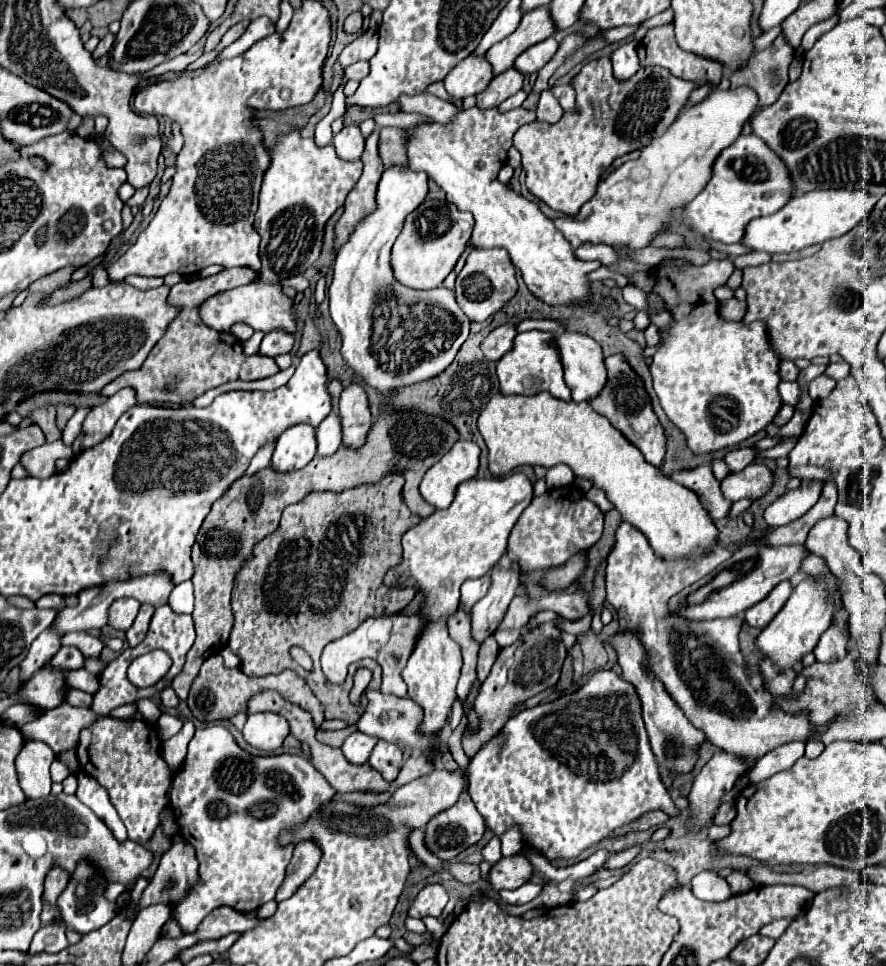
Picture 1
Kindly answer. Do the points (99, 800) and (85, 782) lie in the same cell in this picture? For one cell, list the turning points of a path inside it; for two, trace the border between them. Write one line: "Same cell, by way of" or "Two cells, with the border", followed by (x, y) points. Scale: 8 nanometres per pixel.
Same cell, by way of (87, 800)

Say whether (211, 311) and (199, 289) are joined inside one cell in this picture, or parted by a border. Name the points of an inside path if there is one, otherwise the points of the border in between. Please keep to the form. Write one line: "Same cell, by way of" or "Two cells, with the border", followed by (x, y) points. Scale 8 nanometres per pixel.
Two cells, with the border (221, 333), (210, 328), (202, 320), (199, 307), (205, 302), (205, 299), (228, 290), (233, 290), (238, 286), (251, 284), (257, 279)

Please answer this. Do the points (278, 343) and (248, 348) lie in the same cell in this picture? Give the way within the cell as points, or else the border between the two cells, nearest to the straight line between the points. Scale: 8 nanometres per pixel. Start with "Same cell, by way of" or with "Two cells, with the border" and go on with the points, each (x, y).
Two cells, with the border (257, 355), (258, 350), (260, 350), (260, 344), (262, 344), (262, 340), (264, 339), (264, 336), (266, 334)

